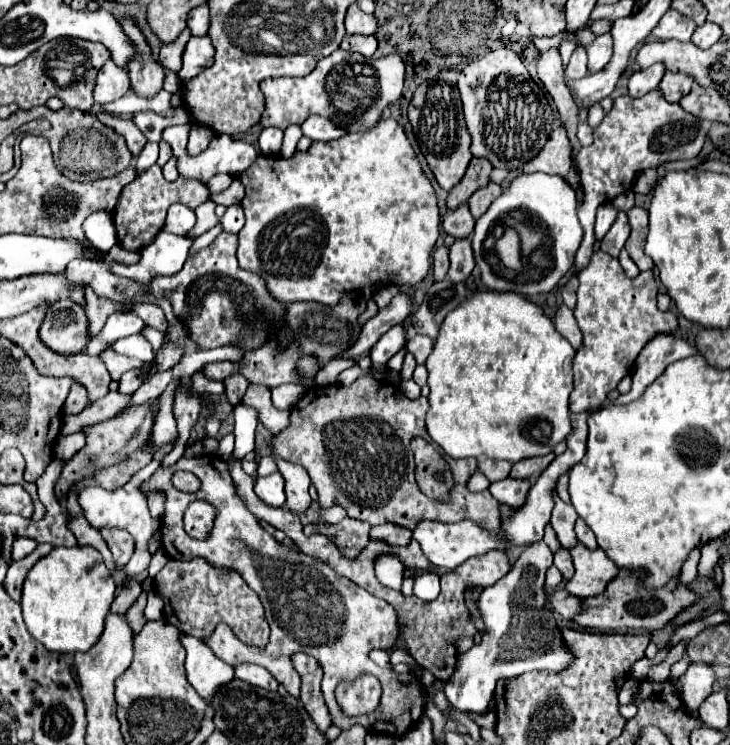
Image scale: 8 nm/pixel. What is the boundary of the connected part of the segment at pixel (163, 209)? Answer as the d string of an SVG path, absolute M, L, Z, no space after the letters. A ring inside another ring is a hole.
M153 165L145 173L141 173L141 177L137 177L129 185L125 185L125 189L117 201L117 207L113 211L115 227L117 227L117 241L121 247L125 247L129 251L139 251L145 245L149 245L149 241L153 241L153 237L163 229L165 213L167 213L169 205L189 203L195 209L197 205L205 203L207 199L209 199L207 185L201 185L199 181L185 181L183 177L179 177L173 183L167 183L161 177L161 167Z

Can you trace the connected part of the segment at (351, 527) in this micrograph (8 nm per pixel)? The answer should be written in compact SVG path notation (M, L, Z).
M345 519L343 523L331 525L331 527L315 527L315 533L321 533L329 537L345 557L355 559L367 545L367 535L369 535L369 525L363 521L355 519Z

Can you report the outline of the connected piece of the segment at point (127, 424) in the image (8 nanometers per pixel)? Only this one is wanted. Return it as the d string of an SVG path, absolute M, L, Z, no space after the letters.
M151 399L143 405L131 407L123 415L117 415L113 419L107 419L91 427L84 427L82 432L86 435L85 447L73 459L63 463L61 475L55 483L55 495L59 497L59 501L63 501L65 491L69 491L69 487L73 485L73 481L77 481L77 477L81 477L81 473L89 473L89 465L115 465L117 461L123 461L133 449L139 449L141 445L145 445L157 411L159 411L159 399Z

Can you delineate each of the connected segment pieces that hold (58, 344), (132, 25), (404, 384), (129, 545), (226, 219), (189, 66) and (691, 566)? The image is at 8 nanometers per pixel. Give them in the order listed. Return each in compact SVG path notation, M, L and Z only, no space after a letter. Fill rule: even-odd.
M59 299L51 305L51 321L43 323L41 339L57 353L79 353L87 345L87 315L81 305ZM47 325L51 327L47 329Z
M125 15L121 19L121 27L123 27L127 39L133 41L133 47L135 47L135 55L127 67L131 85L141 97L153 97L159 89L163 89L163 77L165 77L163 67L151 55L151 47L147 45L145 35L141 33L141 29L137 27L137 23L133 21L131 15Z
M413 379L402 380L399 386L401 392L409 399L416 399L421 394L421 387L419 387Z
M99 529L105 543L109 545L109 551L113 553L113 559L117 565L125 565L129 561L129 557L133 555L135 551L135 541L133 537L123 531L123 529Z
M240 204L231 205L221 217L221 227L227 233L239 233L245 224L245 215Z
M191 37L185 53L183 53L183 69L179 71L179 77L185 81L189 77L195 77L203 69L207 69L213 63L215 49L211 45L211 39L205 37Z
M701 547L693 549L693 553L689 553L689 557L685 559L683 567L681 567L681 583L687 585L697 577L697 565L699 565L699 557L701 557Z

